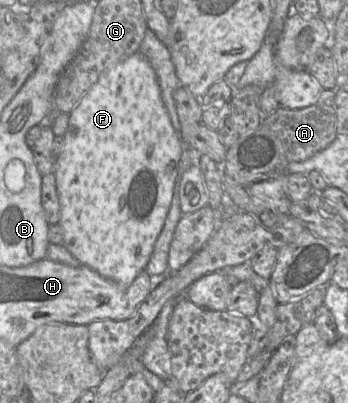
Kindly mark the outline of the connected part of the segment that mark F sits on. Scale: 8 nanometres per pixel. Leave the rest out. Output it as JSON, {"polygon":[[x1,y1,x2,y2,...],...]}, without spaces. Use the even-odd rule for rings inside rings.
{"polygon":[[140,52,103,72,69,114,64,149,57,157,55,177,60,202,63,245,101,276,129,286,145,270,169,211,183,142,163,104,157,75]]}

